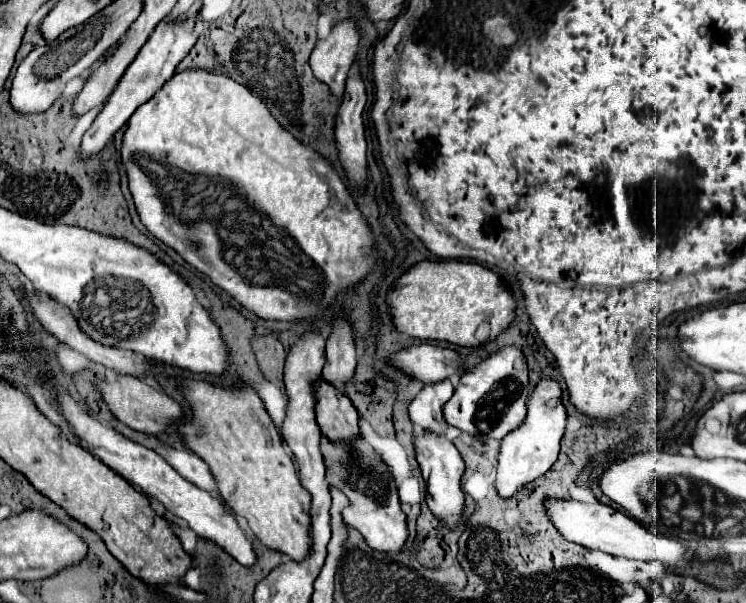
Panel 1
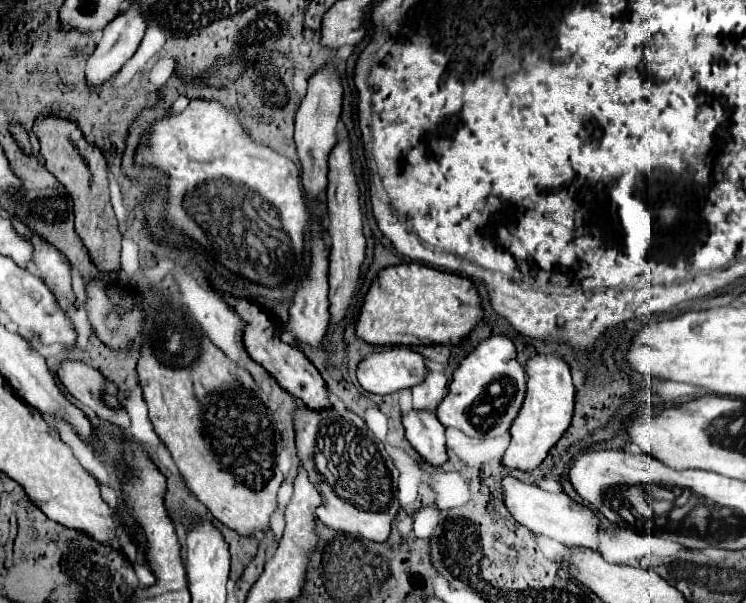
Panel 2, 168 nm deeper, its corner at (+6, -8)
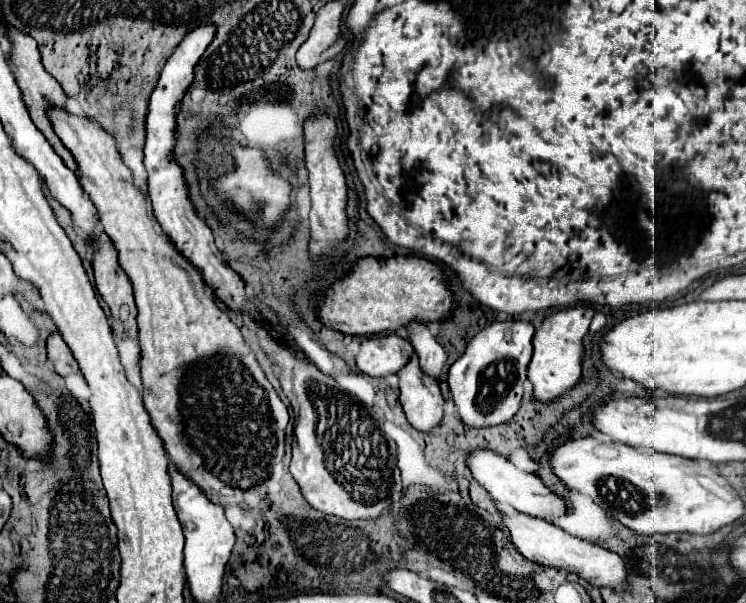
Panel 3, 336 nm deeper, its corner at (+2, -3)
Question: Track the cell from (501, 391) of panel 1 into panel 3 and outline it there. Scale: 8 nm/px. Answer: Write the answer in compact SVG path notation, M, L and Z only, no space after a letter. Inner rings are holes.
M495 322L489 328L483 328L467 344L465 354L449 368L451 400L467 426L491 428L509 422L515 416L527 380L533 332L535 328L529 322Z

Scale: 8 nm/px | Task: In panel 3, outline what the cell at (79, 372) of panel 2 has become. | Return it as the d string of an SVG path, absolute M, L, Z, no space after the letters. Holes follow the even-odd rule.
M51 334L47 338L47 358L59 376L79 374L79 366L75 362L69 346L63 342L61 334Z

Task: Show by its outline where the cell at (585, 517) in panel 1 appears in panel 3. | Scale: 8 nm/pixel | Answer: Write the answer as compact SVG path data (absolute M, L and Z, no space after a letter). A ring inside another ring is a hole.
M475 450L475 452L469 454L467 464L471 468L473 478L501 506L507 506L509 504L513 510L517 510L521 514L529 514L529 516L535 516L535 518L541 518L541 520L547 520L547 522L551 522L553 518L559 518L559 516L567 514L567 504L565 504L565 500L559 494L551 492L537 474L529 474L529 472L519 470L507 458L491 452L491 450Z

